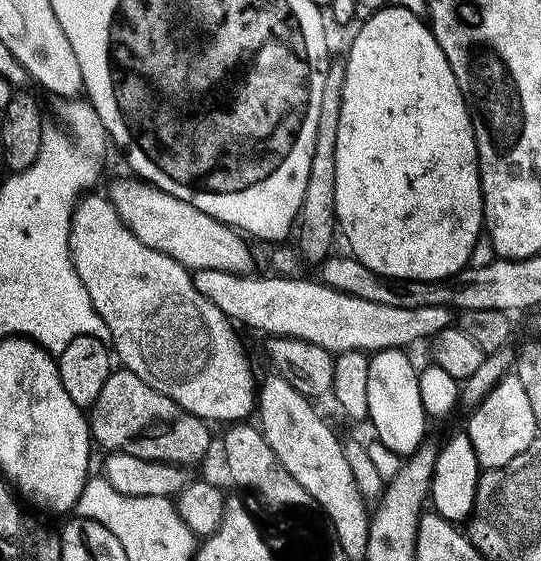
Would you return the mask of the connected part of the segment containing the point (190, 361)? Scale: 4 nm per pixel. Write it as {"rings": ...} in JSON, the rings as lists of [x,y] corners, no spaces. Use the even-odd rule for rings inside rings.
{"rings":[[[83,194],[74,209],[74,216],[70,222],[70,256],[84,289],[88,289],[88,297],[96,313],[104,321],[104,325],[108,325],[108,333],[114,342],[112,351],[117,362],[119,359],[122,362],[119,364],[125,370],[136,373],[140,381],[152,385],[152,389],[164,393],[164,397],[172,397],[176,405],[180,405],[196,417],[207,421],[245,420],[249,416],[246,414],[249,411],[251,414],[256,407],[256,379],[254,383],[250,363],[242,352],[242,343],[238,340],[237,333],[233,331],[235,328],[231,320],[227,319],[224,313],[220,313],[220,309],[216,309],[216,305],[212,305],[208,297],[200,297],[199,284],[195,283],[194,276],[187,267],[156,249],[148,249],[148,245],[144,245],[144,241],[136,238],[126,228],[124,221],[120,221],[109,198],[105,194],[94,194]],[[198,329],[202,335],[208,337],[208,347],[212,351],[210,361],[200,375],[198,375],[196,349],[198,349],[198,339],[202,339],[202,335],[198,337]]]}

